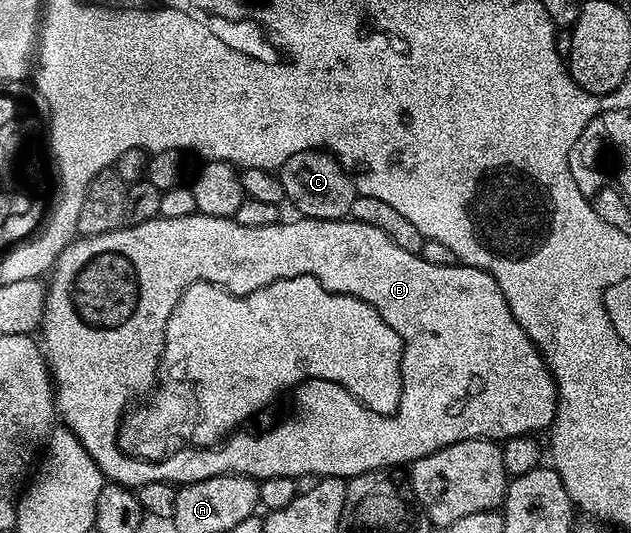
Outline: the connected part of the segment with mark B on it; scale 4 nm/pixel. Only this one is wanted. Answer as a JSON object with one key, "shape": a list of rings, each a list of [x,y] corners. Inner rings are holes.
{"shape":[[[198,212],[194,215],[186,215],[182,219],[166,219],[159,216],[150,219],[146,223],[138,223],[137,225],[125,224],[119,229],[106,231],[102,235],[77,236],[66,247],[66,251],[62,251],[62,255],[58,255],[56,265],[50,274],[52,282],[49,280],[46,285],[48,294],[44,300],[44,320],[42,322],[44,341],[42,337],[42,348],[48,362],[48,371],[52,375],[52,383],[56,394],[56,412],[59,420],[62,422],[63,428],[71,431],[78,439],[78,443],[82,443],[82,447],[86,447],[86,451],[90,451],[90,459],[94,459],[94,463],[98,463],[105,482],[114,485],[125,485],[127,489],[135,491],[141,489],[146,483],[170,483],[179,487],[189,485],[190,483],[202,483],[202,479],[214,479],[222,475],[252,477],[258,483],[266,479],[274,479],[275,477],[303,479],[310,476],[317,479],[321,477],[351,479],[363,473],[373,473],[375,469],[387,470],[389,467],[400,467],[396,465],[404,464],[404,466],[407,466],[409,463],[422,459],[442,447],[453,445],[459,441],[469,441],[470,439],[483,437],[489,441],[503,443],[511,437],[540,435],[543,429],[544,432],[551,430],[552,420],[556,414],[556,381],[548,370],[548,364],[544,361],[544,354],[536,350],[535,343],[526,335],[526,331],[522,331],[518,319],[514,319],[514,315],[510,311],[510,303],[506,303],[506,295],[502,295],[502,287],[498,287],[494,275],[482,271],[478,267],[470,267],[469,265],[461,265],[459,263],[454,265],[426,263],[426,259],[422,259],[420,254],[402,251],[402,247],[398,247],[398,243],[394,243],[394,239],[390,239],[390,235],[378,231],[378,227],[366,227],[366,223],[358,223],[351,219],[322,221],[306,216],[301,216],[296,220],[300,221],[284,219],[281,220],[279,225],[271,225],[270,227],[242,227],[233,218],[211,217],[205,213]],[[298,275],[310,275],[314,279],[318,279],[322,283],[322,287],[326,287],[330,291],[345,293],[370,303],[370,307],[374,307],[378,311],[378,315],[382,315],[382,319],[386,319],[386,323],[390,327],[394,327],[394,331],[398,331],[398,335],[404,341],[404,369],[407,376],[408,373],[412,376],[412,385],[410,381],[410,399],[405,400],[399,410],[393,413],[391,417],[384,417],[381,413],[376,413],[368,406],[363,405],[354,395],[350,395],[350,391],[346,391],[341,382],[327,381],[326,379],[310,379],[309,381],[303,381],[295,389],[291,390],[290,398],[292,397],[292,402],[288,405],[288,414],[272,430],[264,429],[261,433],[237,431],[214,445],[175,449],[169,457],[163,457],[161,461],[144,461],[140,457],[131,457],[128,453],[123,453],[120,450],[120,444],[116,442],[120,423],[124,420],[133,403],[139,402],[145,395],[153,392],[157,382],[160,356],[163,353],[163,337],[166,331],[167,320],[170,319],[171,312],[174,311],[174,307],[181,295],[186,291],[186,287],[190,287],[199,281],[209,281],[215,285],[222,286],[222,288],[231,293],[247,295],[275,281],[281,281],[287,277],[297,277]]]}

